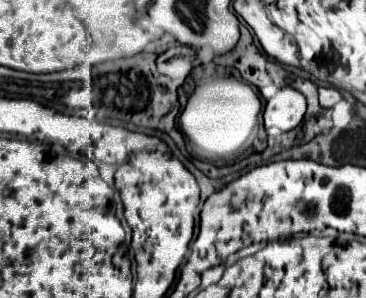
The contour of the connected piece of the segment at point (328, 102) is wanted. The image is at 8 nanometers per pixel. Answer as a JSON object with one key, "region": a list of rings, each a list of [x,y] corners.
{"region":[[[319,87],[319,103],[325,107],[325,109],[329,109],[329,107],[333,107],[335,103],[339,103],[343,97],[341,97],[341,93],[335,89],[335,87]]]}

